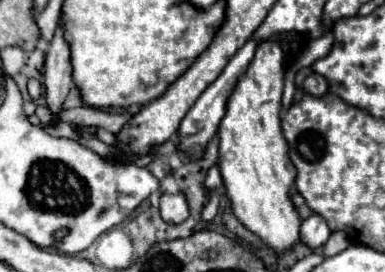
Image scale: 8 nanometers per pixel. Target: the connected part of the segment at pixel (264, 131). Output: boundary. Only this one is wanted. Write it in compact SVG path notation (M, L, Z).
M277 36L261 40L257 44L253 60L249 62L247 70L237 80L233 92L227 98L227 112L219 124L219 170L227 196L233 204L233 212L251 232L255 232L265 244L269 244L277 252L289 250L295 242L299 242L301 224L301 218L295 216L295 208L291 208L291 200L287 200L287 192L295 182L295 166L289 160L289 146L281 132L281 94L285 74L283 58L285 54Z

